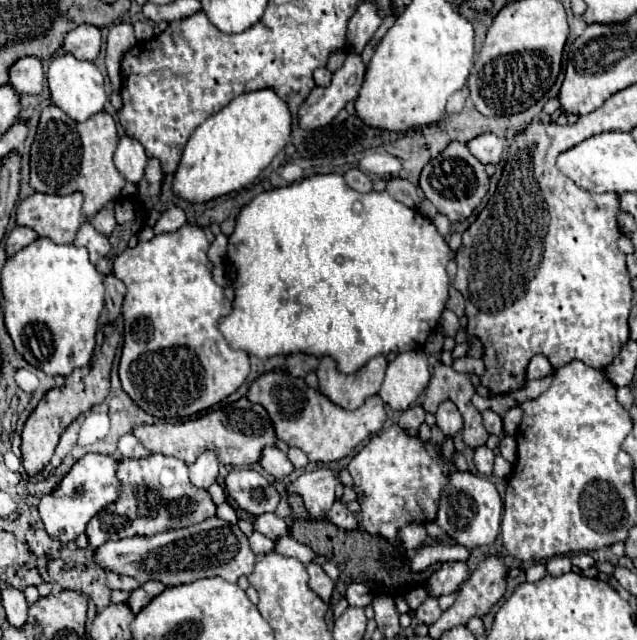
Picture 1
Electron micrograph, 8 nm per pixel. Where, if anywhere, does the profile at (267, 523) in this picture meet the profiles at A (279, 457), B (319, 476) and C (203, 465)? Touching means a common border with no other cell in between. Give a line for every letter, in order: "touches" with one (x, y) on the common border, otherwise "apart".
A: apart
B: touches (280, 516)
C: apart

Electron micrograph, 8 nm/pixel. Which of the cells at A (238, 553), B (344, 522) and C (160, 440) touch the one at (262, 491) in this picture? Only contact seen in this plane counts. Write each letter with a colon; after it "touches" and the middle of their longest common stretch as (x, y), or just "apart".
A: apart
B: apart
C: touches (238, 466)

